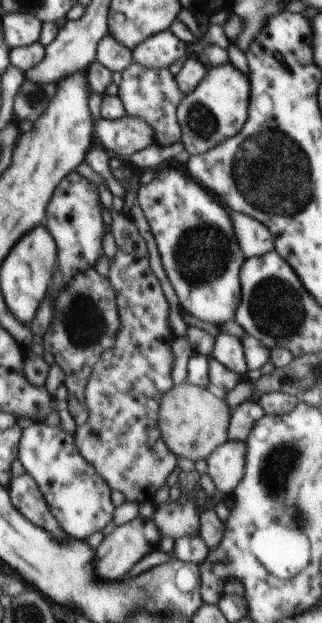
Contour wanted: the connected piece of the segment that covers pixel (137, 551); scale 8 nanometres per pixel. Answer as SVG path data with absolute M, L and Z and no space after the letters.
M137 517L128 524L114 527L105 533L103 542L95 548L95 570L105 580L119 580L144 557L157 549L162 540L152 518Z

